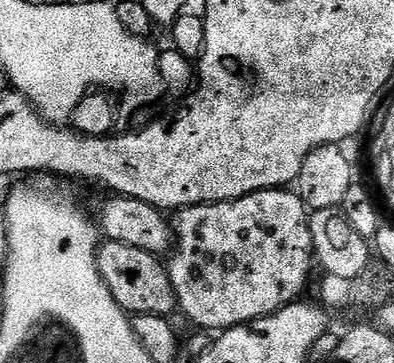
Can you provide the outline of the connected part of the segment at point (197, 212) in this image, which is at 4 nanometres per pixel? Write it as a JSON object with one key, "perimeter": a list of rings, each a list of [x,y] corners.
{"perimeter":[[[266,188],[248,196],[242,196],[236,200],[226,200],[225,202],[217,202],[216,204],[198,204],[192,208],[178,209],[173,216],[173,247],[169,253],[169,259],[166,261],[167,273],[173,282],[175,303],[178,311],[180,313],[183,311],[197,327],[208,328],[211,334],[218,334],[227,331],[229,328],[249,324],[253,320],[261,319],[262,316],[271,316],[277,310],[296,303],[302,297],[299,295],[306,290],[307,279],[311,276],[314,250],[309,209],[303,205],[303,199],[294,190]]]}

